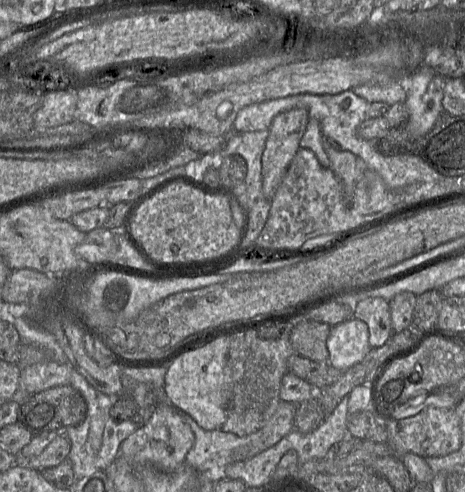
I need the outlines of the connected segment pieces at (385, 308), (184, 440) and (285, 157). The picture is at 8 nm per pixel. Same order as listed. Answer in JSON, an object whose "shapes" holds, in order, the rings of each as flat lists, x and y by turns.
{"shapes":[[[366,297,354,306,354,317,368,326,372,348,386,344,394,331,391,324,389,301,380,297]],[[157,403,147,422,122,443,119,455,157,469,174,470,180,467,195,442,195,435,182,414,186,413,170,403]],[[293,108,277,115,270,128,262,154,262,188,272,200,300,148,309,122,305,108]]]}

